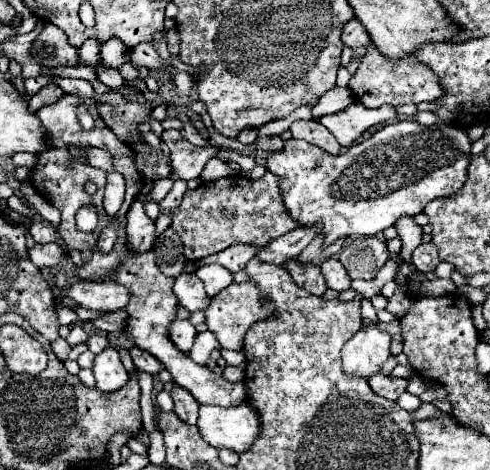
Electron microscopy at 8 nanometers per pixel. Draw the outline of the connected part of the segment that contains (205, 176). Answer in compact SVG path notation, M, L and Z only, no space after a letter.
M211 159L211 161L207 161L207 165L205 165L203 173L201 173L201 179L203 179L205 183L209 183L209 181L223 179L223 177L235 177L235 175L237 175L237 173L235 173L225 161L221 161L221 159Z

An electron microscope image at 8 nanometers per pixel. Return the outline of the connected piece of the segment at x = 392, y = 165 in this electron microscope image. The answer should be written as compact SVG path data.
M403 119L385 125L373 137L363 143L351 145L345 153L333 157L311 145L307 141L291 139L285 143L283 151L271 153L267 159L267 169L281 177L281 191L287 211L299 225L321 223L321 233L325 235L325 245L335 243L339 237L351 235L377 235L383 229L397 223L399 217L413 217L423 211L423 207L433 199L445 199L455 195L465 179L471 161L471 139L465 129L457 125L419 125L417 121Z

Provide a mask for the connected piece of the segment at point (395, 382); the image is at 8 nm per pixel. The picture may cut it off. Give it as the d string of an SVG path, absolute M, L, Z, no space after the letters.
M381 371L375 373L375 375L371 375L367 381L369 381L371 389L373 389L377 395L381 395L381 397L385 397L385 399L389 399L389 401L397 401L399 395L405 393L407 383L409 383L407 379L387 377L387 375L383 375Z

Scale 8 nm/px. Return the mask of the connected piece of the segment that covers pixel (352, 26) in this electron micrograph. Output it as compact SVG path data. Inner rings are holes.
M353 19L345 25L343 29L343 35L341 35L341 41L347 45L347 47L367 47L371 43L371 37L367 35L365 27L361 25L361 21Z

